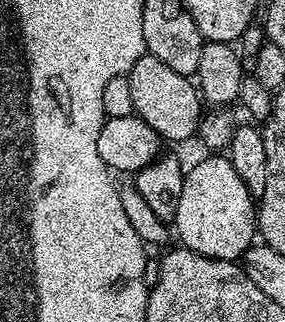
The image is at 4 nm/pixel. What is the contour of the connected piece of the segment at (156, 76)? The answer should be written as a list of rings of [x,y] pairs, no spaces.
[[[148,51],[137,60],[135,67],[131,67],[127,76],[131,83],[131,103],[134,114],[141,117],[143,123],[147,123],[147,127],[151,127],[151,131],[155,131],[162,142],[185,141],[188,137],[198,136],[203,116],[203,98],[190,78],[179,75],[179,71],[171,71],[167,63],[155,59],[155,55],[151,55]]]

